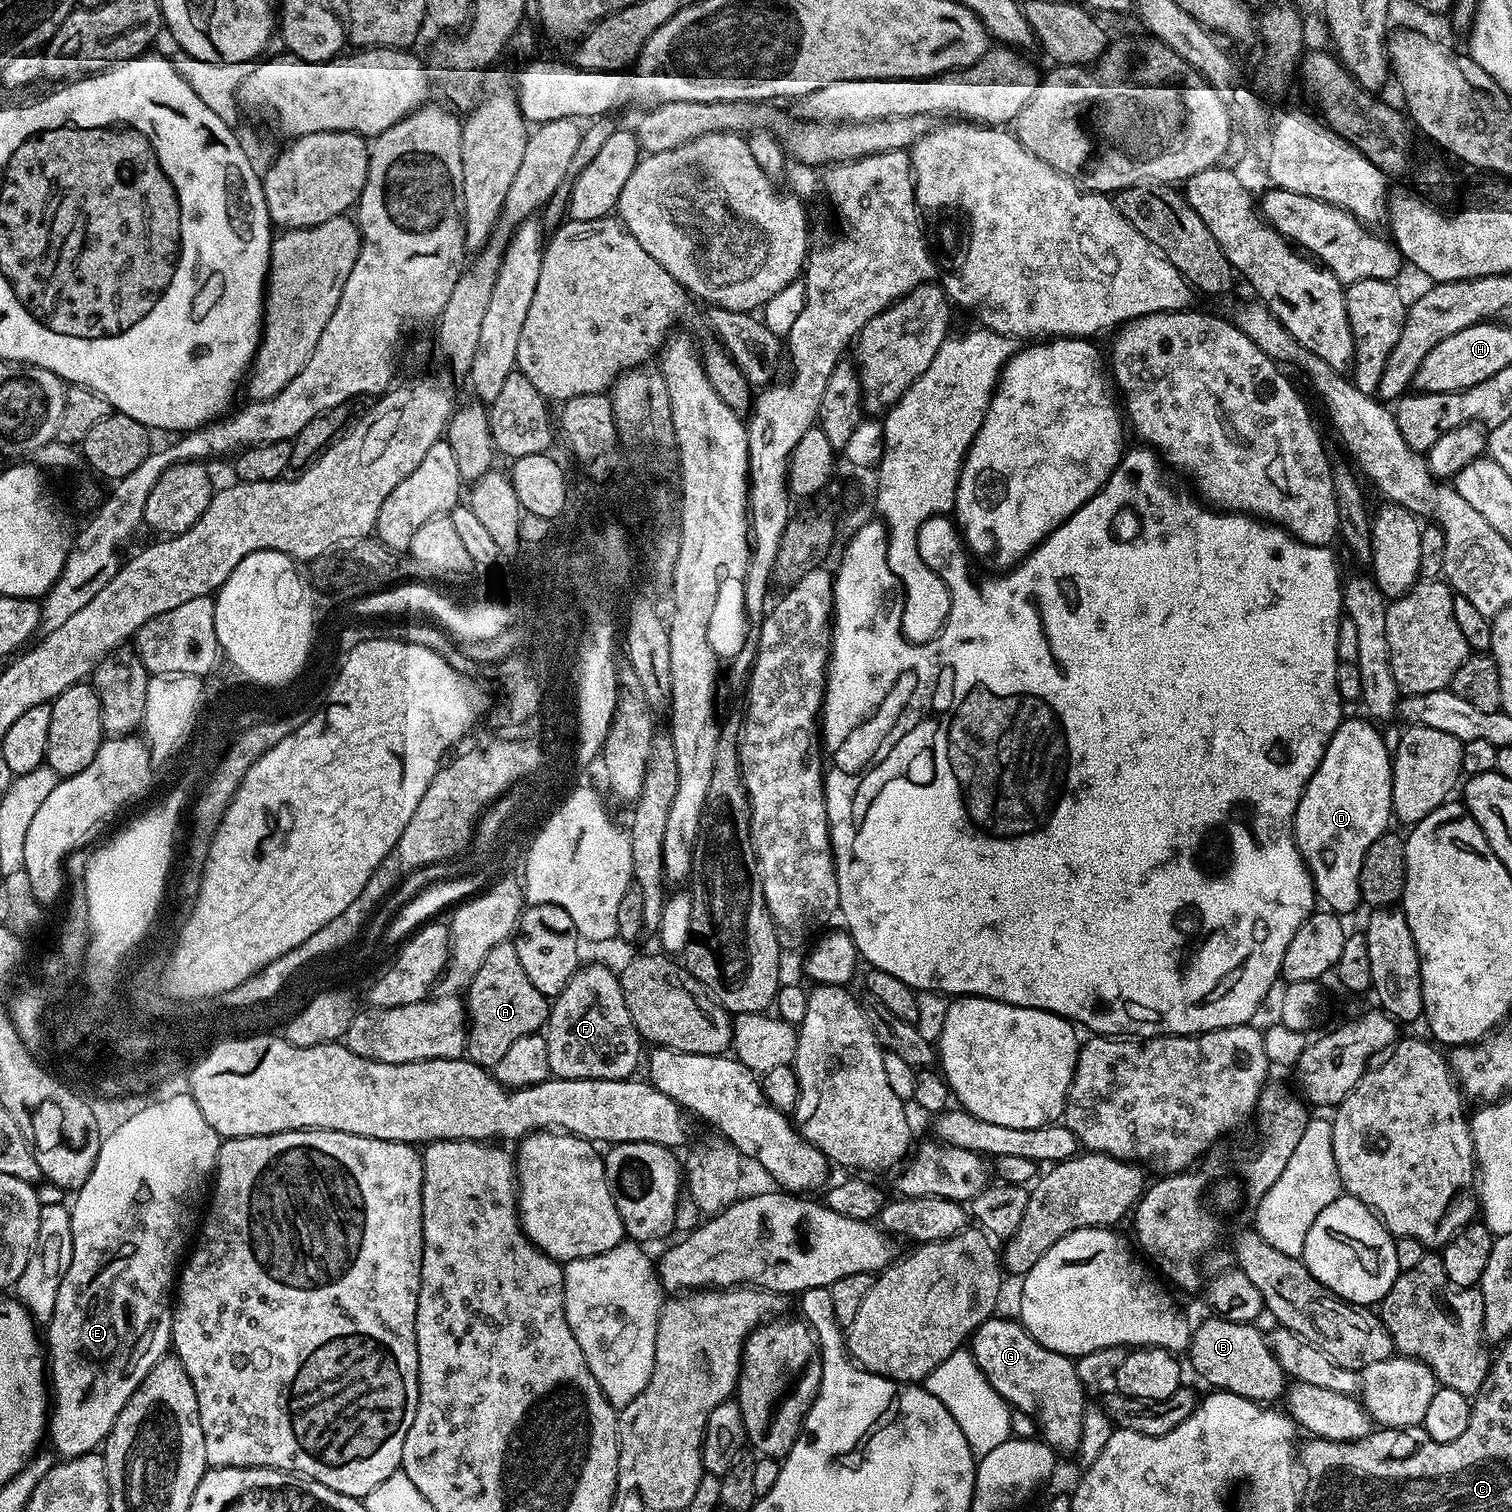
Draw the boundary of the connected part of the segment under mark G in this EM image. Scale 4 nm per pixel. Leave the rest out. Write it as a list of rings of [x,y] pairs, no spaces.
[[[996,1319],[985,1320],[972,1333],[970,1351],[974,1362],[978,1362],[990,1386],[1007,1404],[1032,1417],[1037,1433],[1053,1452],[1075,1453],[1082,1438],[1086,1385],[1078,1378],[1073,1357],[1042,1346],[1015,1319]]]

